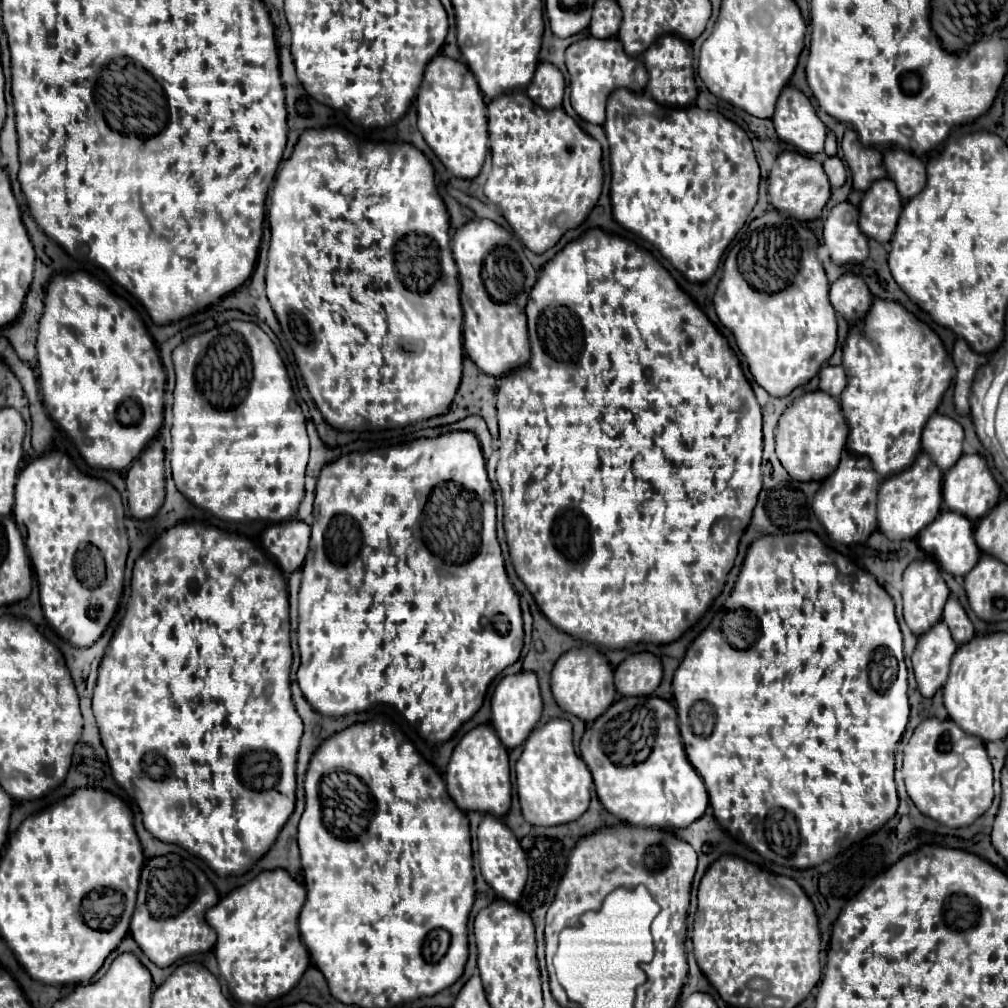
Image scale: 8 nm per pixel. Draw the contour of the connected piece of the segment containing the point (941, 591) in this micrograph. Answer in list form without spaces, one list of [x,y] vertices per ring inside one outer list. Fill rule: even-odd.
[[[917,559],[913,561],[905,573],[903,573],[903,615],[905,623],[915,635],[925,633],[929,627],[933,627],[943,613],[943,605],[949,597],[949,587],[941,577],[941,569],[933,559]]]

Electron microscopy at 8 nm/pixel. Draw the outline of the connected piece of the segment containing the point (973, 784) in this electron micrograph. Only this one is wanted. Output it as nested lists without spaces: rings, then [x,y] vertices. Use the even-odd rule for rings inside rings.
[[[925,719],[917,725],[913,737],[903,749],[903,779],[907,793],[915,807],[923,811],[923,815],[947,825],[947,827],[967,827],[977,817],[981,817],[993,801],[993,771],[989,765],[979,765],[975,769],[963,769],[955,781],[955,785],[947,785],[945,773],[959,765],[959,755],[953,751],[953,743],[965,737],[965,731],[957,727],[951,719]]]

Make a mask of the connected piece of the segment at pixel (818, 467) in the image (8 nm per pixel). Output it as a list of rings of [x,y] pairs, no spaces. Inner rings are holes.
[[[825,391],[803,393],[783,411],[777,427],[777,457],[793,479],[799,481],[823,481],[839,465],[841,451],[847,441],[847,421],[839,403]]]

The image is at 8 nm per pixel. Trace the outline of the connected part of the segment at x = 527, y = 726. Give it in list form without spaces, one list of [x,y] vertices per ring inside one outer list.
[[[521,671],[517,675],[507,675],[499,681],[499,685],[495,687],[495,693],[491,697],[491,725],[495,727],[501,743],[507,749],[513,749],[517,745],[521,745],[527,735],[531,733],[531,729],[537,725],[541,711],[543,711],[543,701],[541,701],[541,691],[539,691],[539,681],[537,675],[533,671]]]

